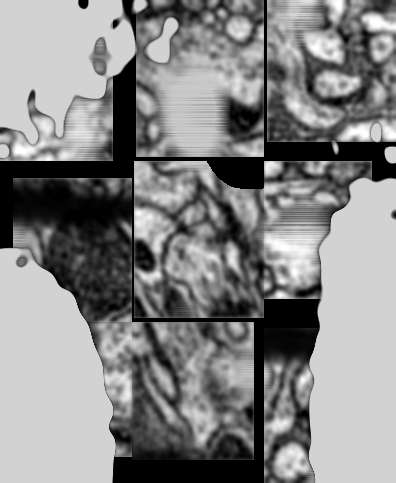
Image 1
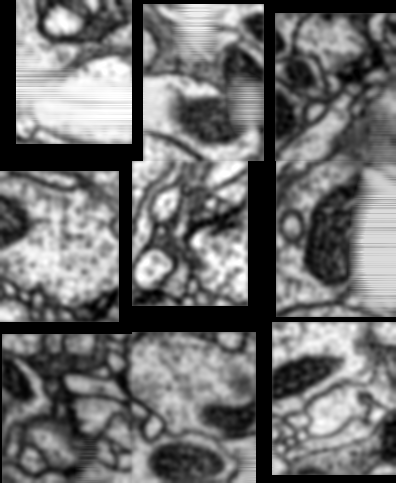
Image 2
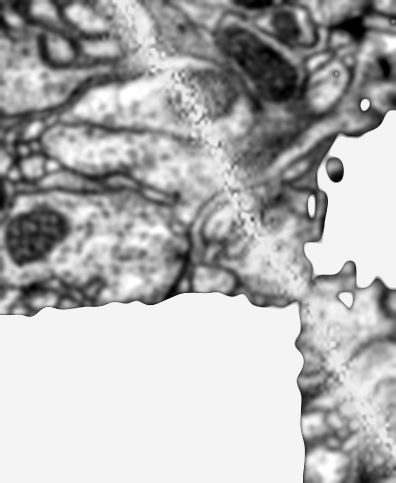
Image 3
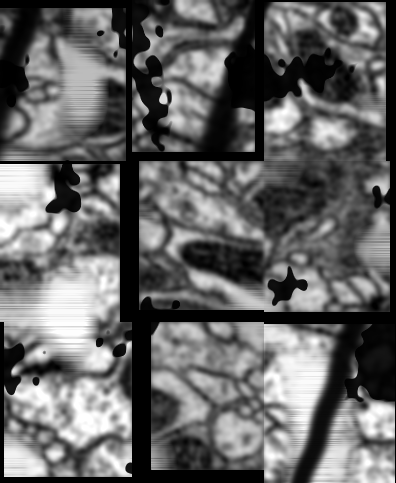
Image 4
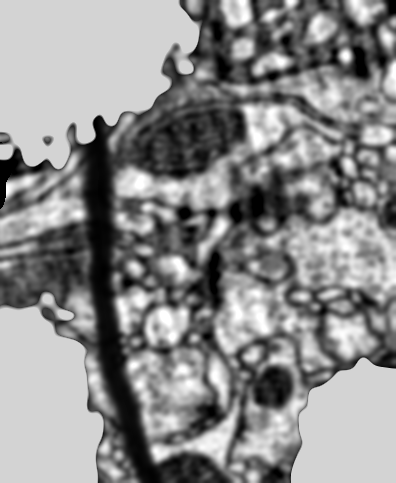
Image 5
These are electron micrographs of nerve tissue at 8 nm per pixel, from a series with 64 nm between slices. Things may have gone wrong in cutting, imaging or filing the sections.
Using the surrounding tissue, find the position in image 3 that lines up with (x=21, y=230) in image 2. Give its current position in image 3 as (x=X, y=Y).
(x=71, y=235)

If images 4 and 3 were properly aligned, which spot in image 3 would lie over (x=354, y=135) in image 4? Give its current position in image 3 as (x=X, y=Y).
(x=298, y=133)

